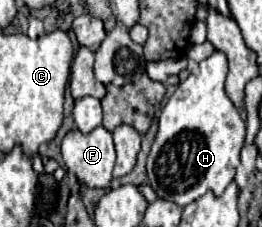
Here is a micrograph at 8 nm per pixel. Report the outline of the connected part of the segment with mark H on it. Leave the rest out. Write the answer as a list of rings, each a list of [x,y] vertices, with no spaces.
[[[214,51],[208,59],[198,63],[198,69],[176,87],[162,107],[158,135],[148,155],[148,183],[158,197],[170,199],[180,207],[196,201],[210,189],[220,195],[230,185],[240,165],[246,125],[224,91],[226,73],[226,55]]]

